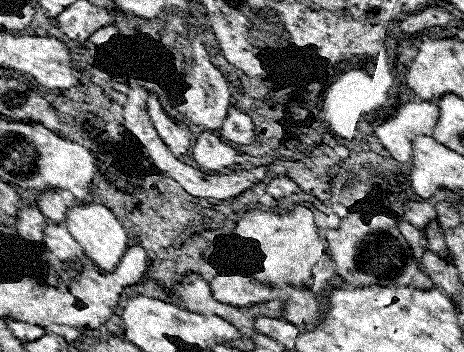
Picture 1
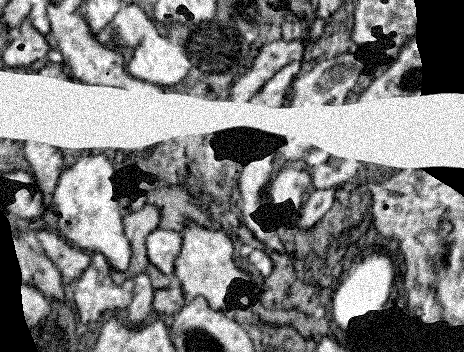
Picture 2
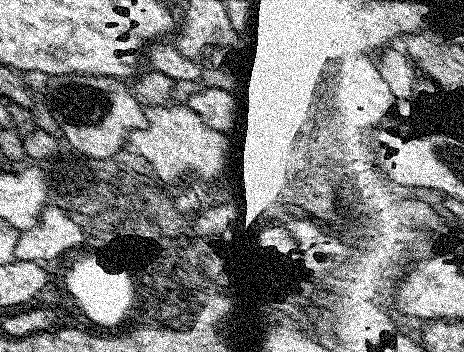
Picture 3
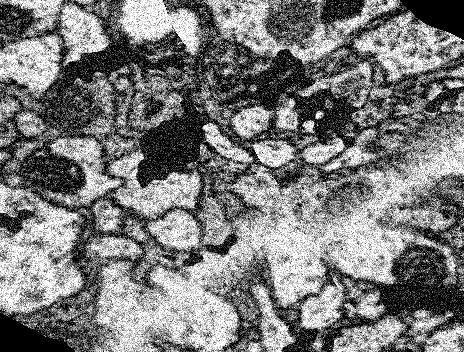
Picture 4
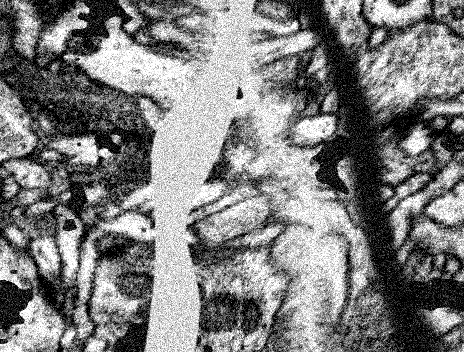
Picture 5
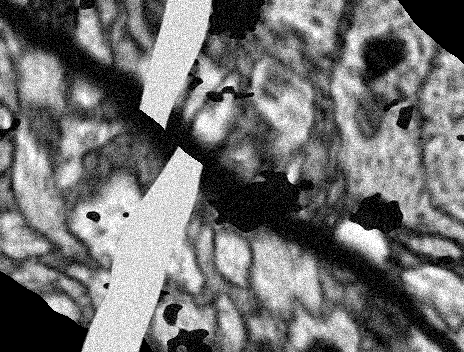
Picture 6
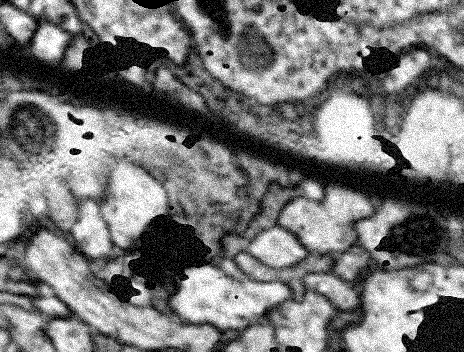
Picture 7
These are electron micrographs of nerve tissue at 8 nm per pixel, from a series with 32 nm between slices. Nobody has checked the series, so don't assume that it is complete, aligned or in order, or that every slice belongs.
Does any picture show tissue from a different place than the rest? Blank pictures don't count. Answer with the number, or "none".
5

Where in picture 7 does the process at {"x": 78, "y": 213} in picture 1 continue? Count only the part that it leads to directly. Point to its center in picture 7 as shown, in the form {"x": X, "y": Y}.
{"x": 131, "y": 201}

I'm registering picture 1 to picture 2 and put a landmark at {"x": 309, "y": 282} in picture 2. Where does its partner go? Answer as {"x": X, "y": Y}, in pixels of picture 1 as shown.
{"x": 309, "y": 151}

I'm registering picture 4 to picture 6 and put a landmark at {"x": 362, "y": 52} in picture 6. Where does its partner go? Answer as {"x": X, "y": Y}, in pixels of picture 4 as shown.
{"x": 348, "y": 16}

